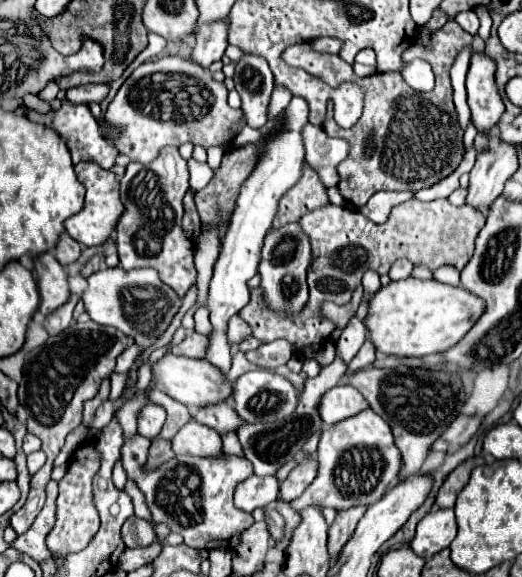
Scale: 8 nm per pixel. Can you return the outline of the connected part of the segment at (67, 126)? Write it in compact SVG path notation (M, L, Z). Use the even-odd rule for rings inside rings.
M66 99L62 101L62 107L58 111L50 111L46 115L40 115L36 113L34 109L28 111L28 119L34 121L34 123L42 123L50 129L56 129L60 133L60 137L64 139L68 151L72 153L72 163L80 163L80 161L94 161L98 163L102 169L110 169L114 163L116 163L116 157L118 157L118 149L108 143L102 135L100 135L100 127L96 123L96 119L92 117L88 105L72 105L68 103Z

